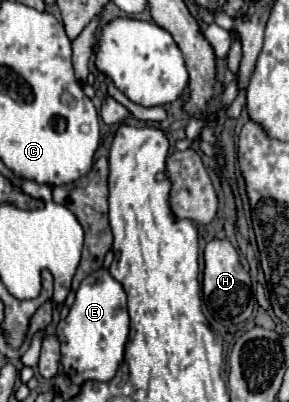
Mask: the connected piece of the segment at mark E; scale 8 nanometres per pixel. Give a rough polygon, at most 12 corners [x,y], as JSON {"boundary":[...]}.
{"boundary":[[86,276],[56,336],[78,386],[112,380],[124,356],[126,292]]}

